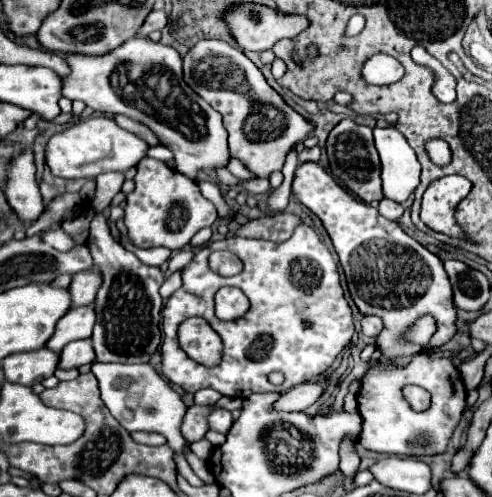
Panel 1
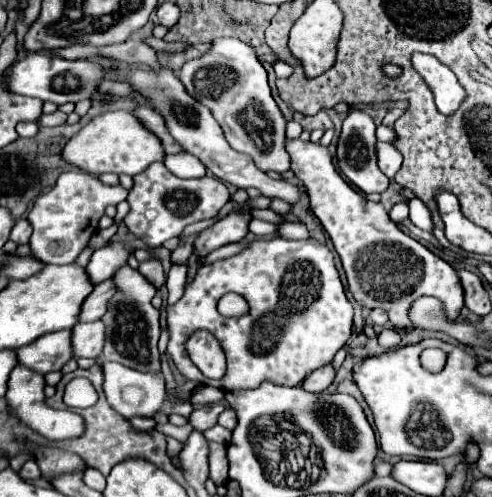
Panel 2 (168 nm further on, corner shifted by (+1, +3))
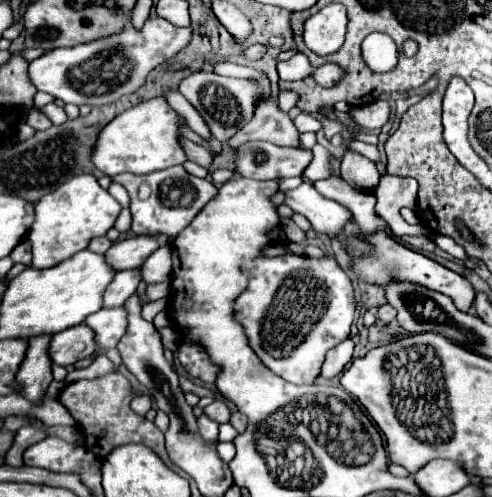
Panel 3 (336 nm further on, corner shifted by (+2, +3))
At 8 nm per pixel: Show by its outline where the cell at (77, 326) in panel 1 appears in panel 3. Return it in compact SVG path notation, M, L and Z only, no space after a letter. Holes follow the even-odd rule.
M134 268L134 270L122 270L116 274L114 282L110 284L110 288L106 288L106 296L104 296L104 306L112 308L112 306L122 306L130 296L134 296L138 284L142 282L142 270Z

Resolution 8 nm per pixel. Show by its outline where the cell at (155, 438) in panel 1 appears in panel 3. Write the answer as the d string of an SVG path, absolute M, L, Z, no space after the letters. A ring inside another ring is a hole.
M136 394L130 406L132 406L134 412L140 412L144 416L152 408L152 398L148 394Z

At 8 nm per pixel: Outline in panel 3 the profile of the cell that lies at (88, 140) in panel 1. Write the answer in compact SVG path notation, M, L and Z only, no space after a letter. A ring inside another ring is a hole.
M164 96L140 102L138 106L116 116L98 136L98 144L92 156L92 162L98 170L108 176L116 176L122 172L132 174L148 174L156 170L164 170L176 164L184 164L188 158L182 150L180 126L186 120L170 108Z

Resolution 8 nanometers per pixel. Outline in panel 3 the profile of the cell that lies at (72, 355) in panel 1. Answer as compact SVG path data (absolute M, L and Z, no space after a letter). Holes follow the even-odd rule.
M102 308L94 312L94 316L86 318L86 324L94 330L96 340L98 340L98 350L108 350L118 344L118 340L126 332L126 308Z

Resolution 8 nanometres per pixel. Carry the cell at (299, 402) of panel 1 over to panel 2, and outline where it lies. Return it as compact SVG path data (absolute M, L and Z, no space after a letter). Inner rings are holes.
M327 364L327 366L311 372L311 374L305 378L305 382L301 384L301 388L307 390L307 392L315 392L315 394L317 394L317 392L327 390L329 384L333 382L333 378L335 378L335 370L331 368L331 364Z

